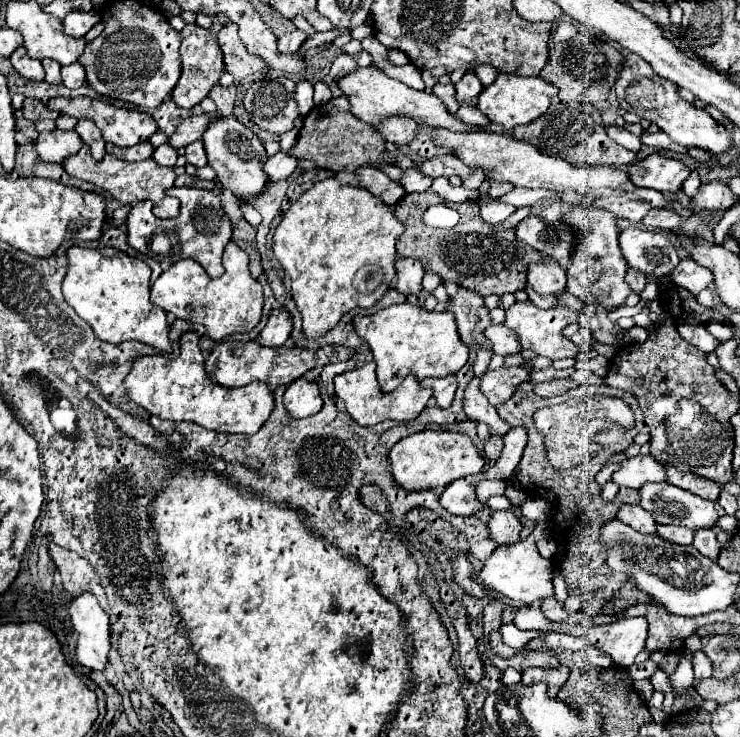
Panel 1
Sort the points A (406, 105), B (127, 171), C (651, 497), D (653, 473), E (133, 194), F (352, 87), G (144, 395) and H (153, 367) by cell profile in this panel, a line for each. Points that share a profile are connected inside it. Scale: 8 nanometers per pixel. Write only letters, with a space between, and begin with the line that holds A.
A F
B E
C
D
G H

